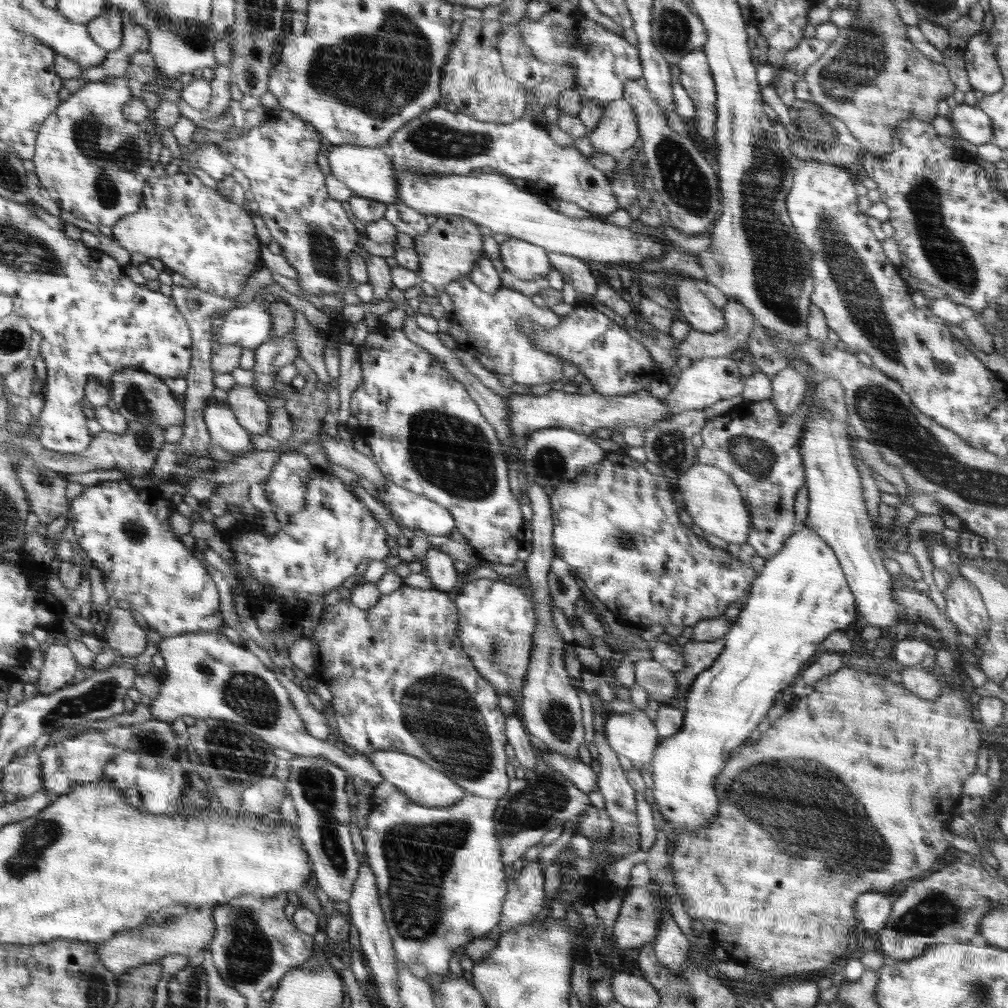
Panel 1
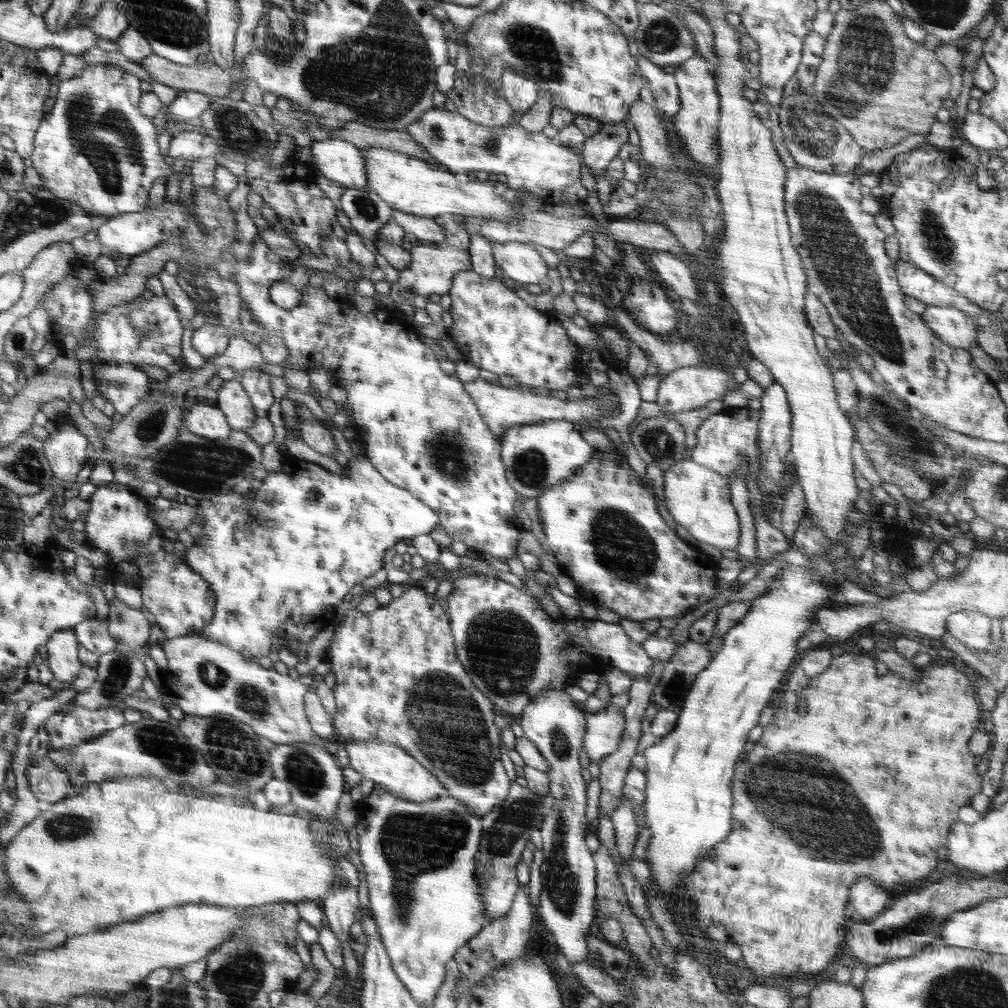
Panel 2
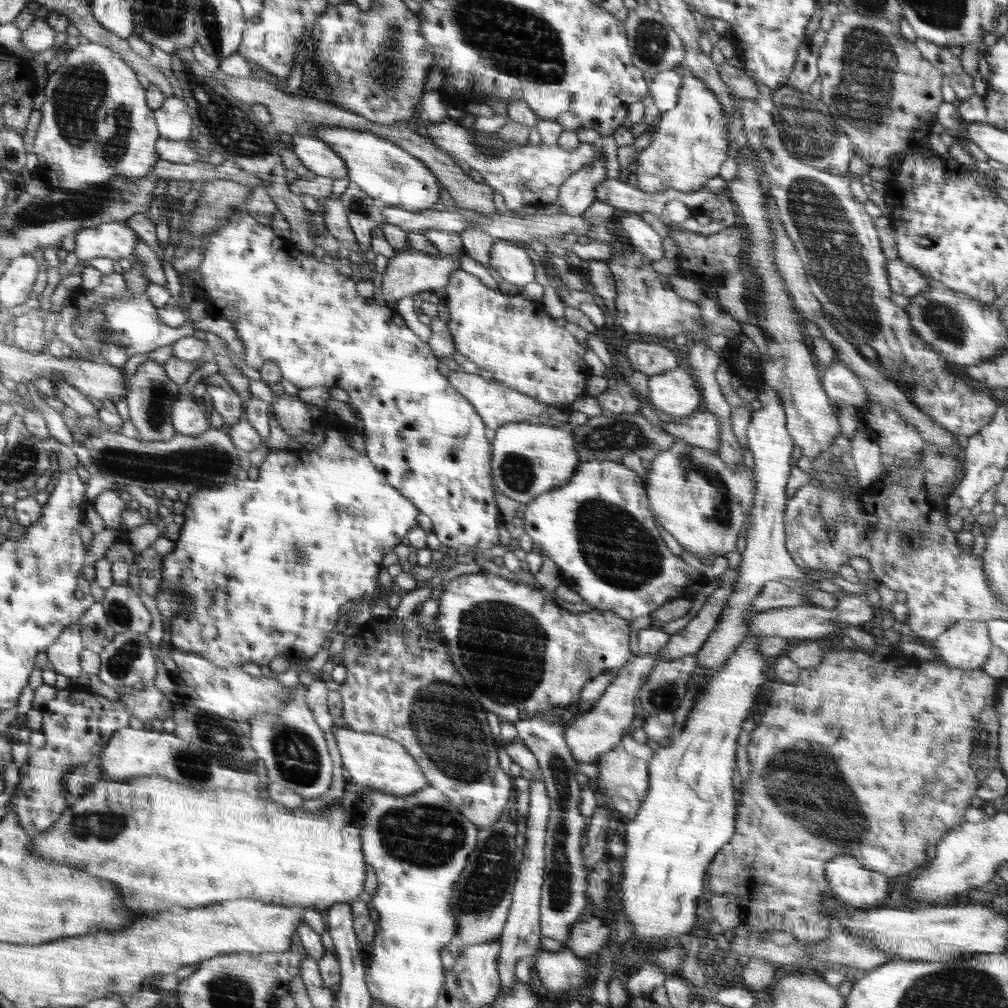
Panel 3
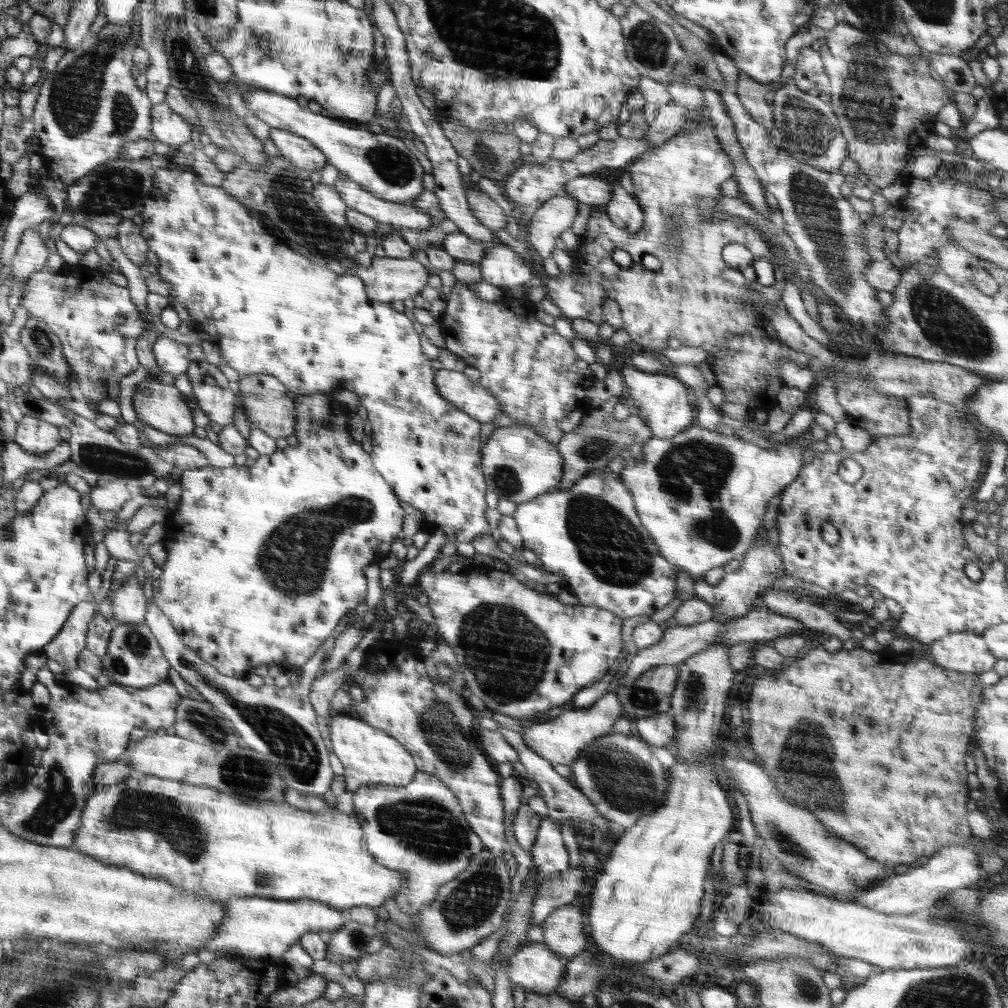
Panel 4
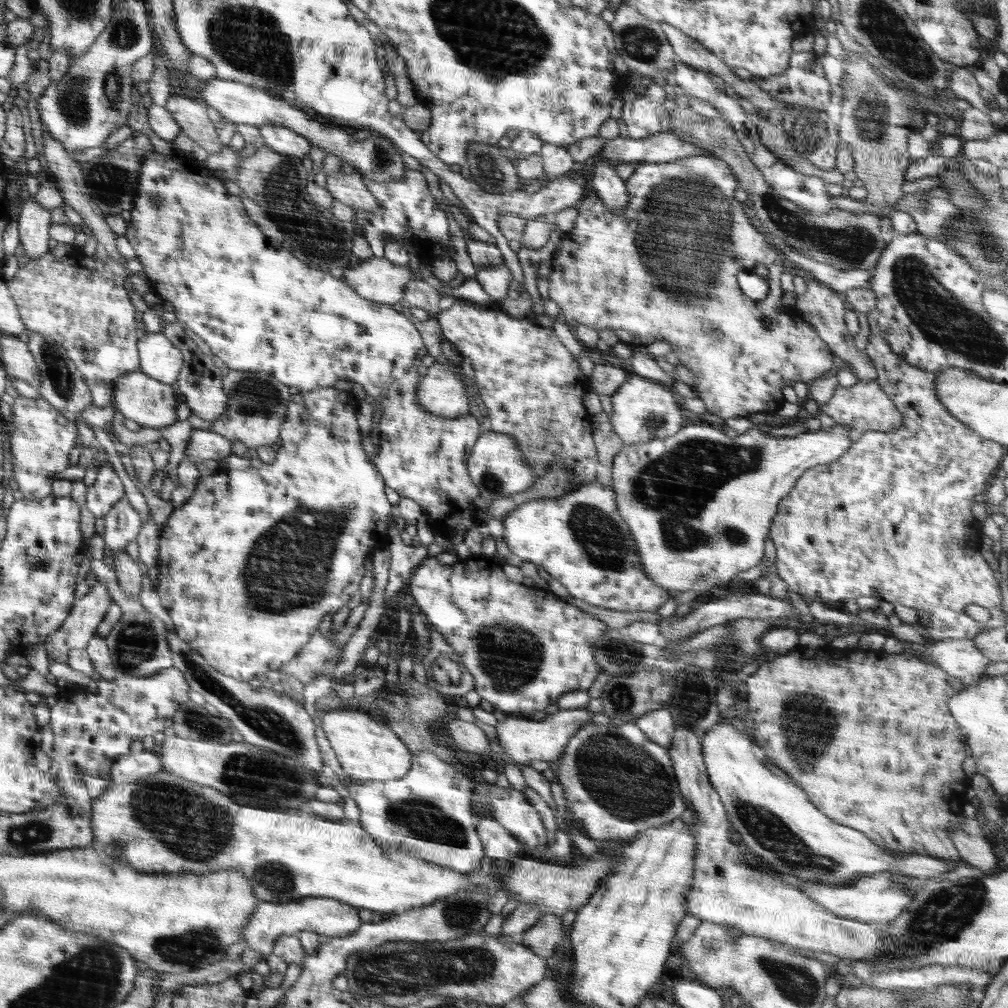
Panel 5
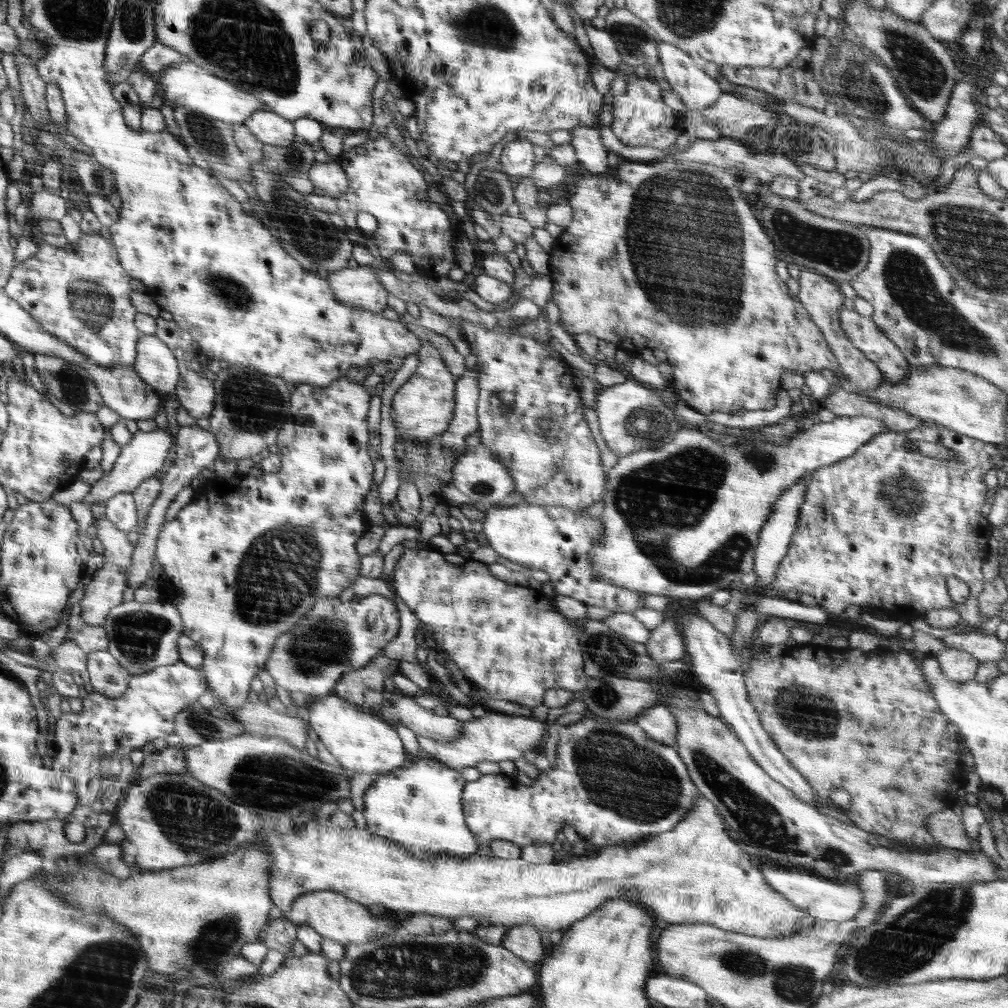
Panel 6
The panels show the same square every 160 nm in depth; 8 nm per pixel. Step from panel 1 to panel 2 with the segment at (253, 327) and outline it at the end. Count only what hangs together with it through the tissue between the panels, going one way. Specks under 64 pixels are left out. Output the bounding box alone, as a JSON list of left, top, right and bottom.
[191,325,234,357]

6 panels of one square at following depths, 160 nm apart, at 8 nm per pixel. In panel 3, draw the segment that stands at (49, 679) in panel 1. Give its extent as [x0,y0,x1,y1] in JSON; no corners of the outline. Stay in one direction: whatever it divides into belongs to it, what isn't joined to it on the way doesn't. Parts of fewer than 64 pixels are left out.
[46,620,85,679]

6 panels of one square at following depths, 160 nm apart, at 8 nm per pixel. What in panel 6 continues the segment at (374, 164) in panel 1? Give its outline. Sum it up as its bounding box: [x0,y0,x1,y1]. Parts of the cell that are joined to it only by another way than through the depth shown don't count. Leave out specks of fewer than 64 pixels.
[243,109,296,147]

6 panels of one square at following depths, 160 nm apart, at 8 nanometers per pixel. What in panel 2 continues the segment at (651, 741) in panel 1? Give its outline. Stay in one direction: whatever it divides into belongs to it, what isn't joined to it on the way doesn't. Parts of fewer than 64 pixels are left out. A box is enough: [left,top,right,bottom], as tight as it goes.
[583,703,626,763]

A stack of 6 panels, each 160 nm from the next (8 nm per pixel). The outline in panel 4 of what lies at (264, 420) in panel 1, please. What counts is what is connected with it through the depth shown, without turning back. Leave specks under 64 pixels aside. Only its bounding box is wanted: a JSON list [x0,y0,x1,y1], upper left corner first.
[185,344,237,426]

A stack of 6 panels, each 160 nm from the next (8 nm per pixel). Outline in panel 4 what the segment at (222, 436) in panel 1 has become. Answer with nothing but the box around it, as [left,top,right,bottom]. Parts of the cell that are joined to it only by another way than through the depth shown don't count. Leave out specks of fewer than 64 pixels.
[132,382,193,435]

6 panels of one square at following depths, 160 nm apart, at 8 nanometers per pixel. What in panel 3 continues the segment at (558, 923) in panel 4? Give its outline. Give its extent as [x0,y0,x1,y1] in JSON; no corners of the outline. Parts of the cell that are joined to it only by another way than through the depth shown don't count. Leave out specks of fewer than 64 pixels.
[563,917,611,959]

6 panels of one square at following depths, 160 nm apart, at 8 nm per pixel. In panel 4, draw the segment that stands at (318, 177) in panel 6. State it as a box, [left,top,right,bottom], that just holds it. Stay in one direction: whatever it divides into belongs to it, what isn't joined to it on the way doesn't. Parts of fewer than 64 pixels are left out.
[333,178,434,232]

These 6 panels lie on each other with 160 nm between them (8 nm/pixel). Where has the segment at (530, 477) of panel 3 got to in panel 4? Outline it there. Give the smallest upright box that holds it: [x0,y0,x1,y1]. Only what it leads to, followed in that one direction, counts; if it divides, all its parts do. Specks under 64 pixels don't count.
[481,424,564,505]

